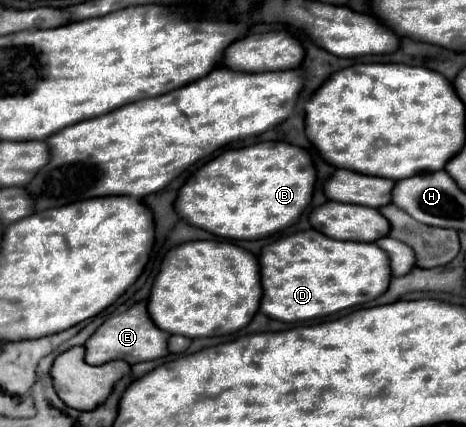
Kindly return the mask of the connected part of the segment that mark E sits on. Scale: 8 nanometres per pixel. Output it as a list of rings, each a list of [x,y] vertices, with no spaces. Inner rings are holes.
[[[138,301],[132,307],[128,307],[124,313],[114,315],[110,319],[106,319],[96,331],[94,335],[86,341],[86,355],[84,361],[88,365],[102,365],[114,359],[122,359],[130,365],[140,363],[140,361],[154,361],[160,357],[168,355],[168,333],[160,331],[152,319],[148,317],[146,311],[146,301]]]

